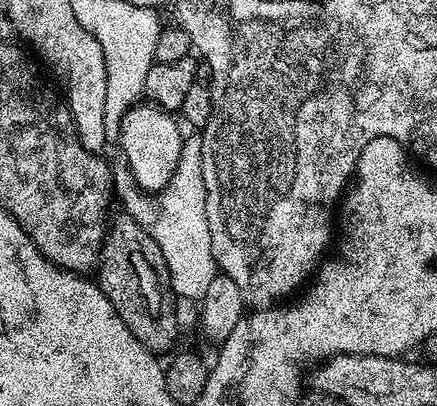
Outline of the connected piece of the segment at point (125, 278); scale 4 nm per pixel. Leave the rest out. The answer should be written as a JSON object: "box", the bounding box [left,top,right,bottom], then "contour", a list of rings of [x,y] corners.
{"box":[97,213,179,355],"contour":[[[119,213],[114,220],[113,218],[110,220],[101,245],[101,256],[97,264],[98,271],[97,284],[107,295],[108,301],[115,307],[116,313],[123,319],[123,323],[126,323],[135,339],[143,343],[150,353],[163,355],[163,352],[167,350],[170,352],[175,347],[173,345],[177,339],[179,323],[173,303],[175,295],[169,285],[169,269],[166,267],[166,261],[163,259],[159,245],[129,214]]]}

